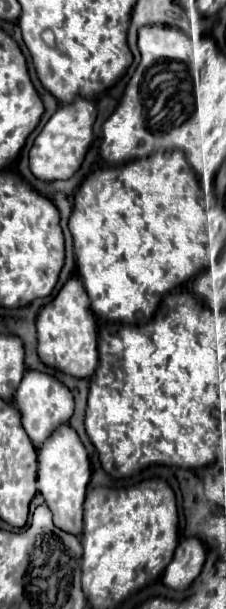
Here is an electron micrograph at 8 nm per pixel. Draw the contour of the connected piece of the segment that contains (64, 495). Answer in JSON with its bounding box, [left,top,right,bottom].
[38,424,90,536]

